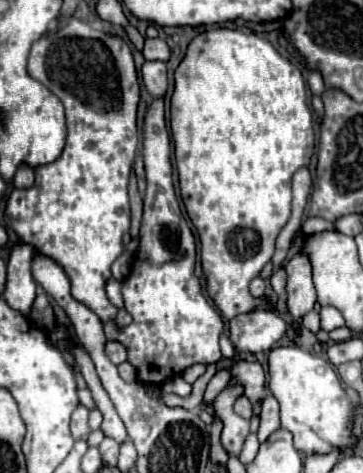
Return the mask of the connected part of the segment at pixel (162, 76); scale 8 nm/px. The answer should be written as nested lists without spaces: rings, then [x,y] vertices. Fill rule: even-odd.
[[[145,62],[143,70],[143,84],[147,88],[147,92],[157,100],[163,98],[167,92],[167,70],[165,70],[165,62]]]

